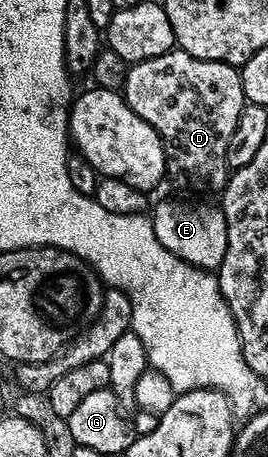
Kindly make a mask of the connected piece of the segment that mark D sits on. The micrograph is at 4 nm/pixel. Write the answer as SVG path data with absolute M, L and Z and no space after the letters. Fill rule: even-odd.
M174 49L132 64L125 74L123 94L129 108L159 133L165 145L168 182L189 191L217 193L224 188L231 171L225 160L227 141L235 133L239 113L247 102L238 68Z

